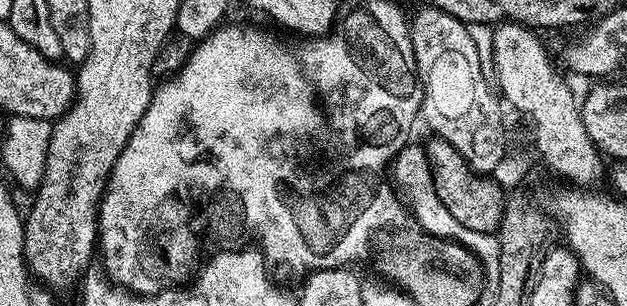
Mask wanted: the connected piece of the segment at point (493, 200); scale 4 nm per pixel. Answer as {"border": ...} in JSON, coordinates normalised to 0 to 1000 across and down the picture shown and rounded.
{"border":[[[700,448],[684,458],[679,484],[684,520],[683,559],[686,575],[689,572],[686,611],[700,644],[707,686],[750,752],[769,765],[796,758],[807,667],[804,614],[777,569],[754,559],[753,542],[737,513],[737,500],[730,500],[730,487],[718,474],[718,461]]]}

